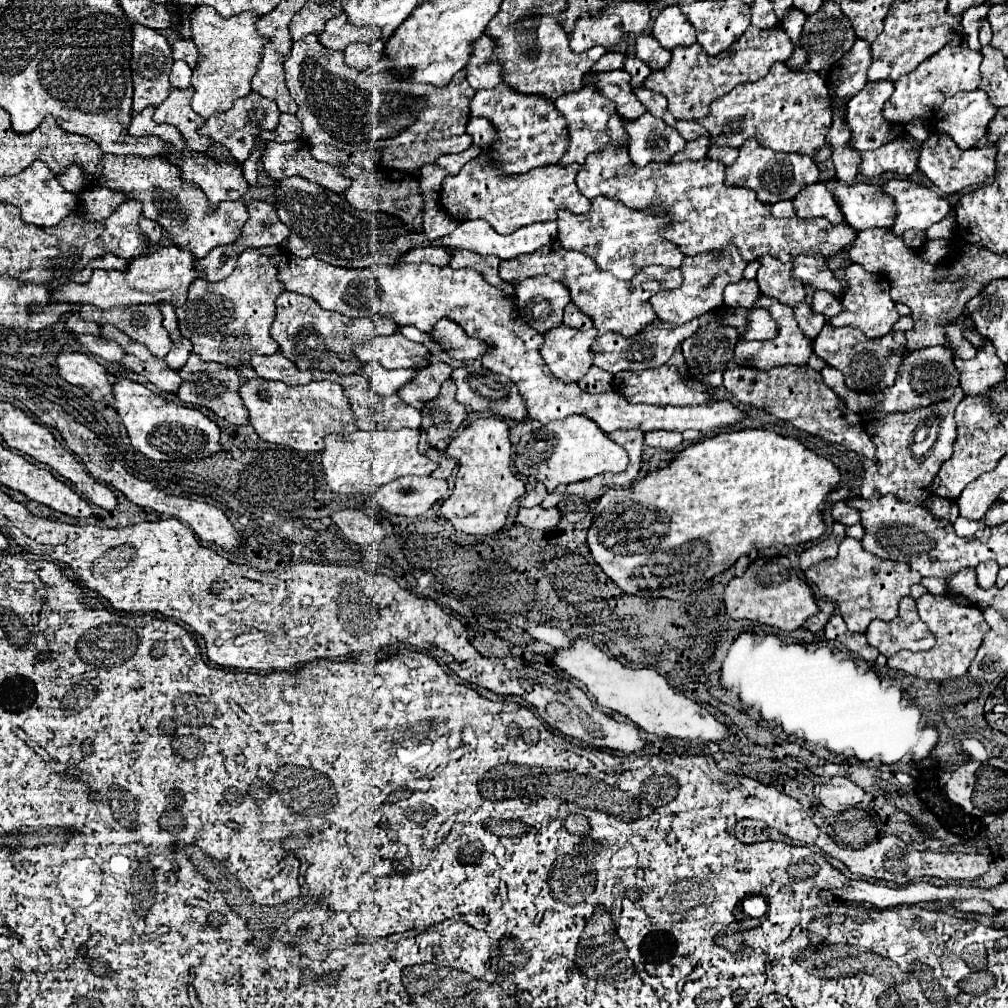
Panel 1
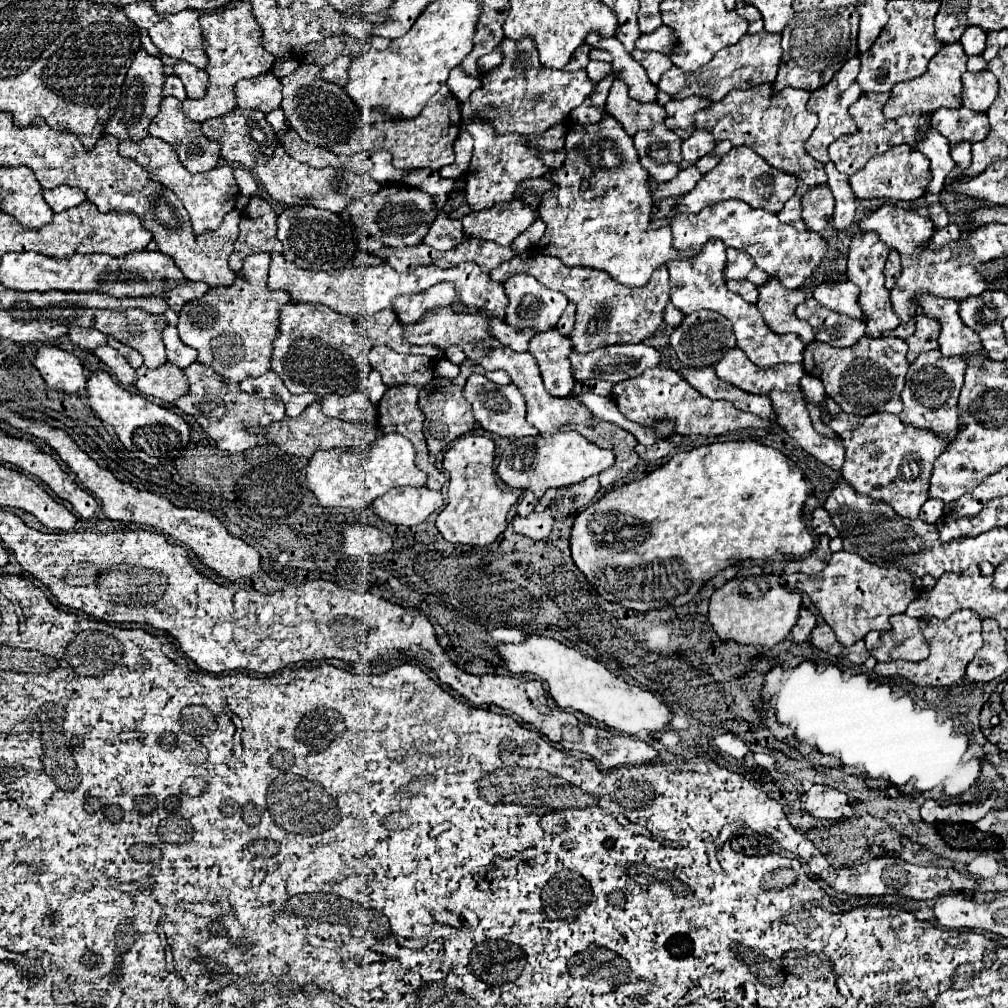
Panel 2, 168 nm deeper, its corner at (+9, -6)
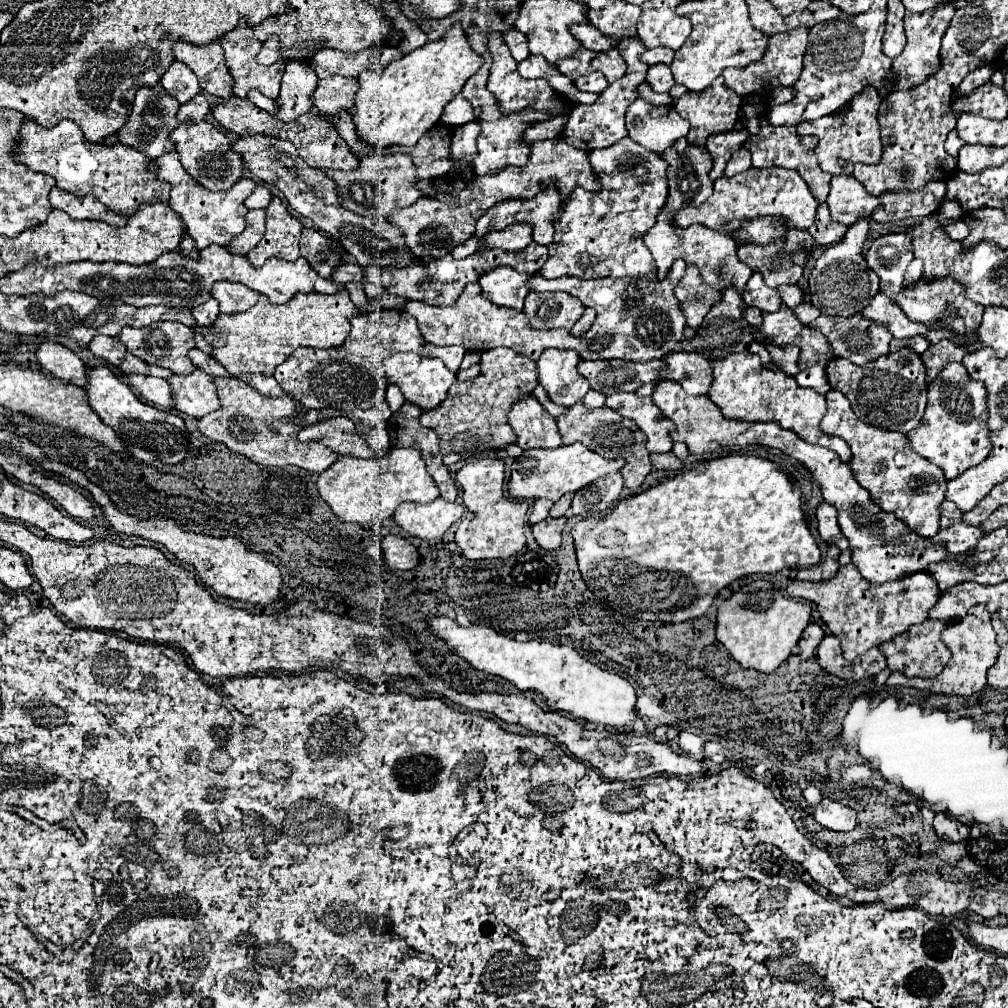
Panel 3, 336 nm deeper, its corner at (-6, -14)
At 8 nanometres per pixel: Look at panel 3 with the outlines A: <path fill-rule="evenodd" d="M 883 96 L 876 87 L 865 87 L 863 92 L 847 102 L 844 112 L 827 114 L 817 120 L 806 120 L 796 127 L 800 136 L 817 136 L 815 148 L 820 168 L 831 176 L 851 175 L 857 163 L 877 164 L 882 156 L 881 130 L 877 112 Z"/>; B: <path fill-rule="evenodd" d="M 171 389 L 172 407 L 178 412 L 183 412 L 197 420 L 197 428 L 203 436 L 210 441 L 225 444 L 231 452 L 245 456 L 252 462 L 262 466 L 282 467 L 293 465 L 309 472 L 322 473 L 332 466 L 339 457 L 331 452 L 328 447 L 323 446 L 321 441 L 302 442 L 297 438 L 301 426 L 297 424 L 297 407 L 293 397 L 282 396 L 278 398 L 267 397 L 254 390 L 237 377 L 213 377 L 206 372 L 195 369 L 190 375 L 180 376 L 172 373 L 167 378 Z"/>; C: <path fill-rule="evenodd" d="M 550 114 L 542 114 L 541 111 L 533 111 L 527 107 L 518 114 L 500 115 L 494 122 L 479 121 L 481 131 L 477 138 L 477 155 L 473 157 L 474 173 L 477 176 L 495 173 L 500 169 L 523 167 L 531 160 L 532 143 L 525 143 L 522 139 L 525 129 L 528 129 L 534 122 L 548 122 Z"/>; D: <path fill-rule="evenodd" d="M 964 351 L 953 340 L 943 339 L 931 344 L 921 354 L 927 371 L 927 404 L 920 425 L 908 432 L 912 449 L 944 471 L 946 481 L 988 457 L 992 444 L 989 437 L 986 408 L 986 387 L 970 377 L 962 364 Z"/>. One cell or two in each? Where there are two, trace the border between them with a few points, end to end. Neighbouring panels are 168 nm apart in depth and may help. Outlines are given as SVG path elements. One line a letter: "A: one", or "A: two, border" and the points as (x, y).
A: one
B: two, border (213, 377), (212, 380), (219, 406), (214, 411), (196, 419)
C: one
D: two, border (961, 362), (952, 361), (946, 363), (928, 382)

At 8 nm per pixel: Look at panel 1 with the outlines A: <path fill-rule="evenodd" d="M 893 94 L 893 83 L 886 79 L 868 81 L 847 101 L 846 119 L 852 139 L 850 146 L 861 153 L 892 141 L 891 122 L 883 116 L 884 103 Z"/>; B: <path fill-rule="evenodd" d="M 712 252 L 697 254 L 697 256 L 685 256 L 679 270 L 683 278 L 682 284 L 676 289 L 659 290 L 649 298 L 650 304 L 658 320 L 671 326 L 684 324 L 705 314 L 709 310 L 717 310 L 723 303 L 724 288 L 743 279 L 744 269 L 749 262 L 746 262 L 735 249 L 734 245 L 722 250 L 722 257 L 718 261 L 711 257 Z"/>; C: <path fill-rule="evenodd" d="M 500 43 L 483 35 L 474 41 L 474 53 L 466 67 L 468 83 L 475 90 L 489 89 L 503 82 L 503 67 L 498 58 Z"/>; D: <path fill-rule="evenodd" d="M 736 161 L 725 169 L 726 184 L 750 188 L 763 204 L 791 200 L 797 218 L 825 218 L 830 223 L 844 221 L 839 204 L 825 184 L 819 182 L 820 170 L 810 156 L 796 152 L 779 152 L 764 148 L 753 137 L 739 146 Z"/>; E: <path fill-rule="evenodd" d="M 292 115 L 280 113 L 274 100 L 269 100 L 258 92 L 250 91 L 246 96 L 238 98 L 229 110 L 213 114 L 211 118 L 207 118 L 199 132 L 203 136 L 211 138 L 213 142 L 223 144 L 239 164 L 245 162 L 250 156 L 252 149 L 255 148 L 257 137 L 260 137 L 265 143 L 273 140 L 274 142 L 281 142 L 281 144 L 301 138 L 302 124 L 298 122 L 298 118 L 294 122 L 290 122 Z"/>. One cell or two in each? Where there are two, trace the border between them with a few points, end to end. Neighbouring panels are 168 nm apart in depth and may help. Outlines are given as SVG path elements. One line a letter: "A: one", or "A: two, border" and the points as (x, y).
A: one
B: one
C: one
D: two, border (818, 181), (806, 185), (792, 200)
E: two, border (281, 113), (278, 117), (277, 125), (273, 129), (264, 130), (259, 136)

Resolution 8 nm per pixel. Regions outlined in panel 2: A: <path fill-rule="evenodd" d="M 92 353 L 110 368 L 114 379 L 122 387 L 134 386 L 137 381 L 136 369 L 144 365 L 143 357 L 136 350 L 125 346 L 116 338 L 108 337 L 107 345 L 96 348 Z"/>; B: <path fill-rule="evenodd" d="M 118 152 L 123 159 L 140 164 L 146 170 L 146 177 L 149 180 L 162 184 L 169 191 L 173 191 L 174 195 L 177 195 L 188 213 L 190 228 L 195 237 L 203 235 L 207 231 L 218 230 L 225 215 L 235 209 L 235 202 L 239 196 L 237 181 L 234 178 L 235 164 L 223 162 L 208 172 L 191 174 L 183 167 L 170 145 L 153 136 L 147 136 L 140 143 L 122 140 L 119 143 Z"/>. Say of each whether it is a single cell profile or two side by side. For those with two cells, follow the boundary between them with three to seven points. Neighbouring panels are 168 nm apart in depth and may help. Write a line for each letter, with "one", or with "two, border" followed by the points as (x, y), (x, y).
A: two, border (107, 345), (116, 349), (135, 369)
B: one

